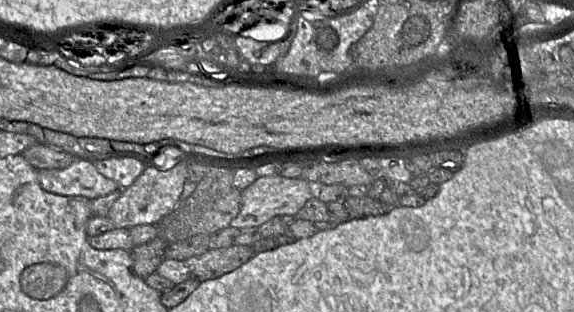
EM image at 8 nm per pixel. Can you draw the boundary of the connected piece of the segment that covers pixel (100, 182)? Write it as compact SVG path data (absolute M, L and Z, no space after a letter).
M75 159L65 168L38 170L38 180L47 192L90 200L119 189L115 181L97 170L93 161L85 159Z

